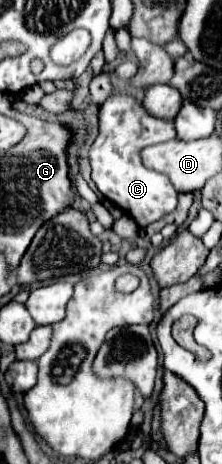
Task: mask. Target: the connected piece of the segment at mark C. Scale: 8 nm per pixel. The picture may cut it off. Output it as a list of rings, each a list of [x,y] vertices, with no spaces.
[[[113,93],[99,107],[99,133],[89,149],[91,155],[91,179],[97,189],[111,203],[119,205],[139,227],[169,215],[177,207],[177,191],[169,177],[151,169],[145,169],[141,151],[149,145],[175,139],[173,121],[163,121],[145,111],[145,107],[131,93]]]

